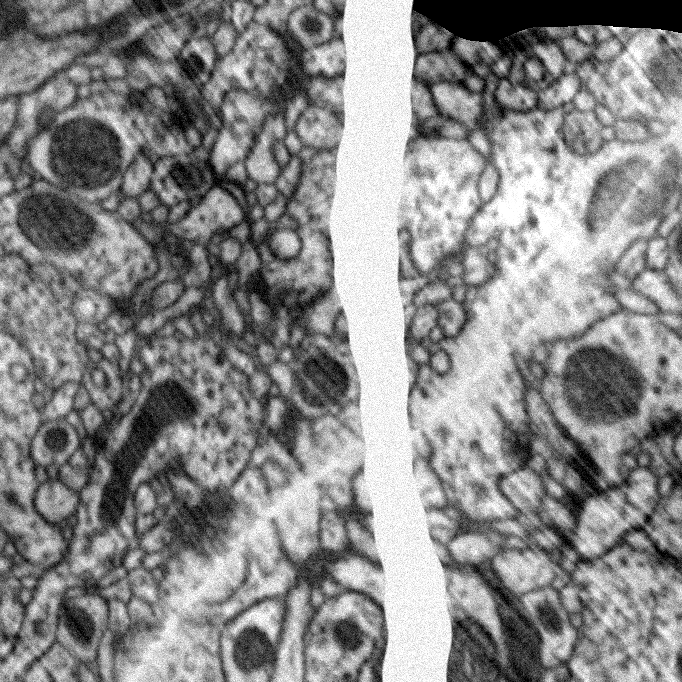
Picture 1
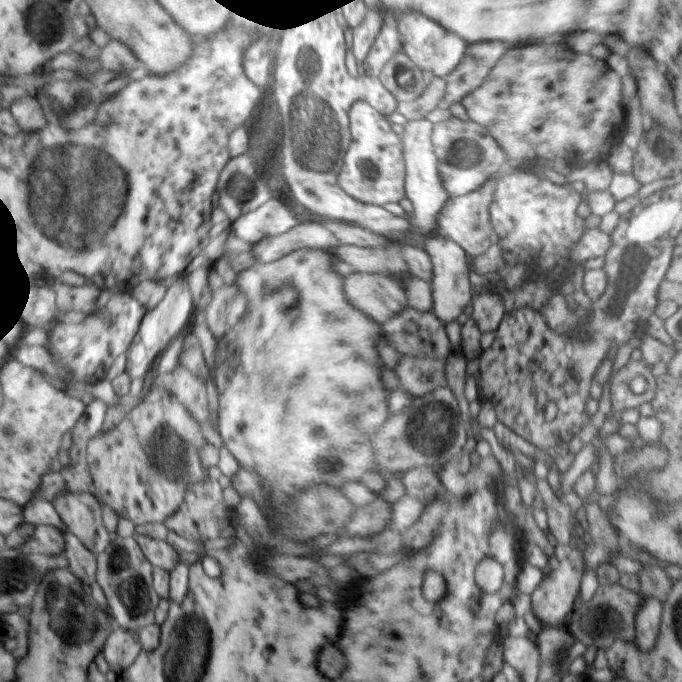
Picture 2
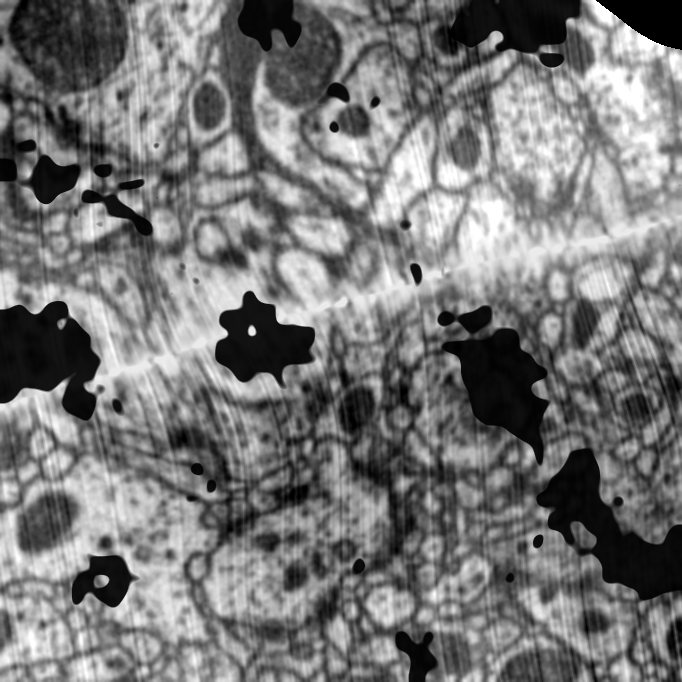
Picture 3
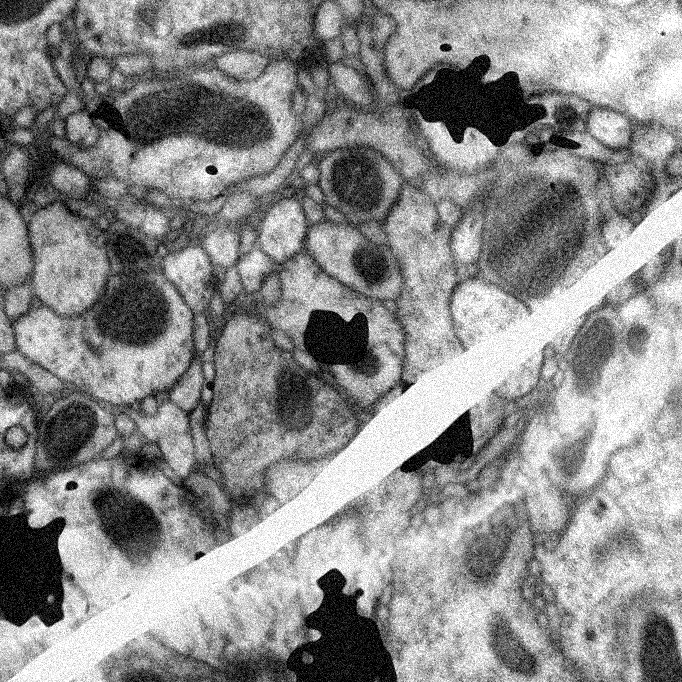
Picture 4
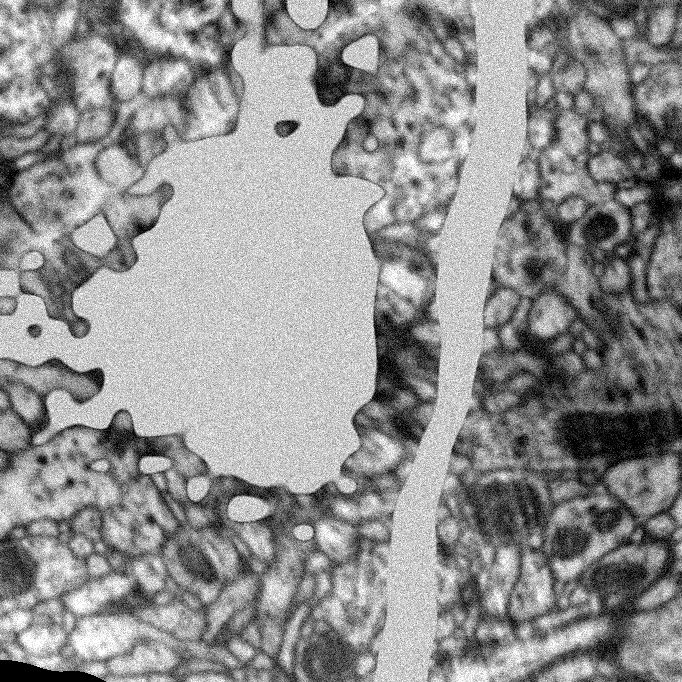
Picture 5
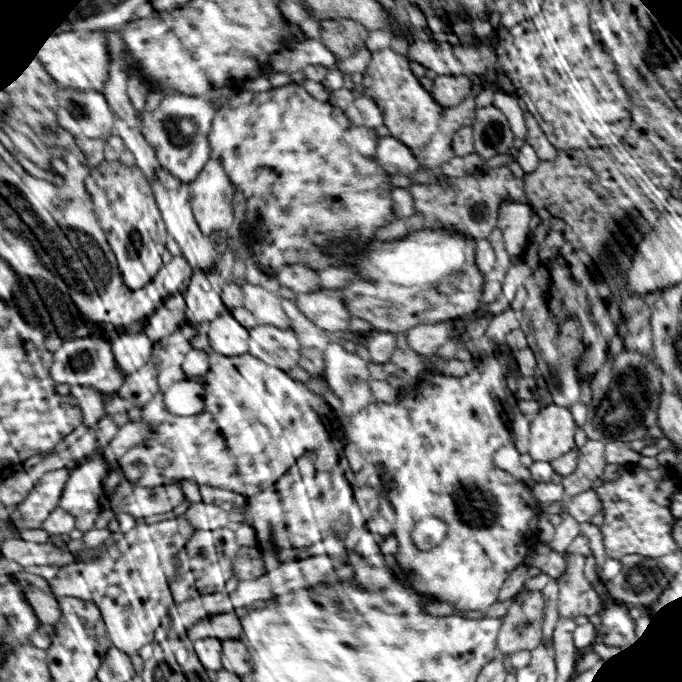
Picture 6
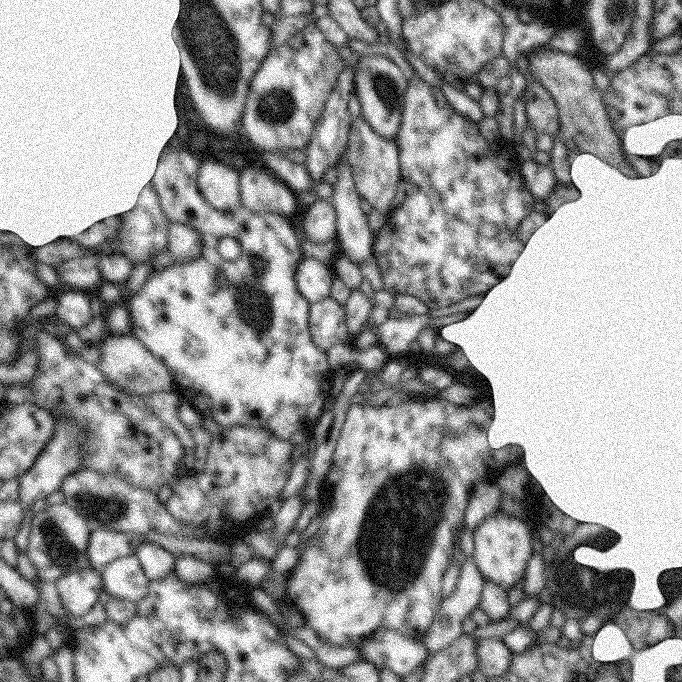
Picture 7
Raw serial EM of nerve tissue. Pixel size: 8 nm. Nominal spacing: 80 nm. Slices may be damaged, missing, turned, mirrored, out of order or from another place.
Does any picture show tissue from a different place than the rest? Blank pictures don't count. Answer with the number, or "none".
4

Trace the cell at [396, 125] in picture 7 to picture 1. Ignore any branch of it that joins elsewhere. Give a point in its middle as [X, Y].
[245, 648]

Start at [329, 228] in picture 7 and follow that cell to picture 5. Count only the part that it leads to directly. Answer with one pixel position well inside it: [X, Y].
[213, 99]

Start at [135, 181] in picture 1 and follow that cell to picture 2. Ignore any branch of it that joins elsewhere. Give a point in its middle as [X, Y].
[648, 623]

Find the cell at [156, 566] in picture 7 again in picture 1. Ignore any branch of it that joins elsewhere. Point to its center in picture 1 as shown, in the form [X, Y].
[652, 283]

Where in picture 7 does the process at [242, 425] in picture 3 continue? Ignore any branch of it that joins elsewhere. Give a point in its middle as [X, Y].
[246, 476]

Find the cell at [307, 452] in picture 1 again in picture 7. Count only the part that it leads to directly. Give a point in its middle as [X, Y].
[327, 321]

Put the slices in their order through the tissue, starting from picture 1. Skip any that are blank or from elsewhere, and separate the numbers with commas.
1, 2, 3, 6, 5, 7

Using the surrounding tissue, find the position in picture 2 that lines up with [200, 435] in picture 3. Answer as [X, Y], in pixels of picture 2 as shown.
[243, 511]

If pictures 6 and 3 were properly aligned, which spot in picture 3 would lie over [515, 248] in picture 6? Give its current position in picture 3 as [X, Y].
[532, 481]

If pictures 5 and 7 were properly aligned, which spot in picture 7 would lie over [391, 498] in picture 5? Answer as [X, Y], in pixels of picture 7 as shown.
[527, 598]

